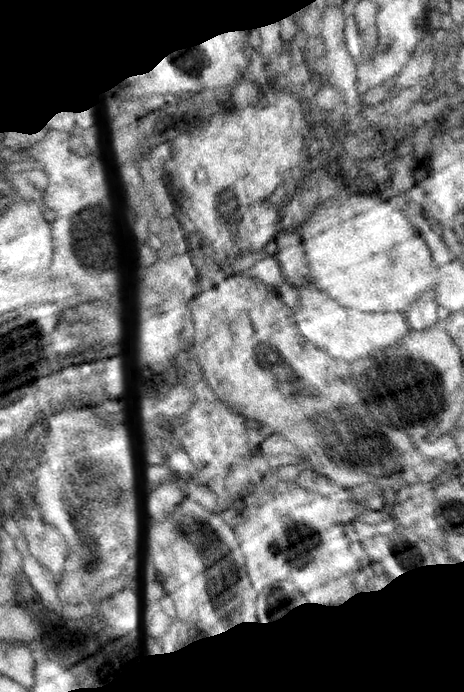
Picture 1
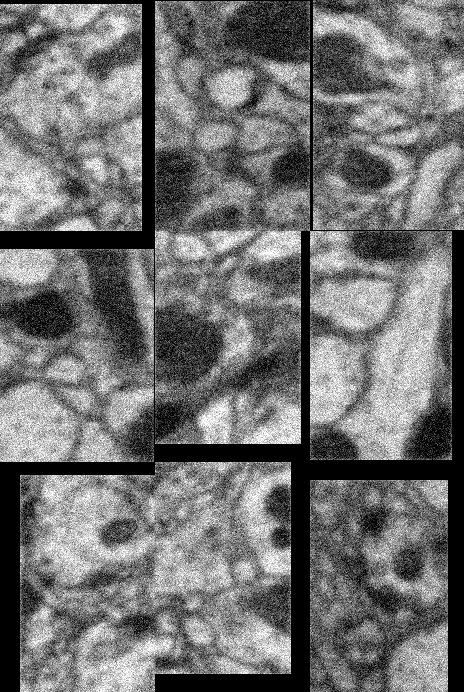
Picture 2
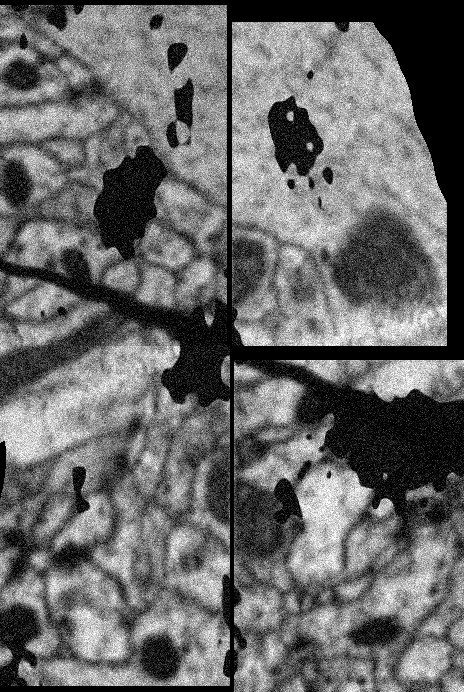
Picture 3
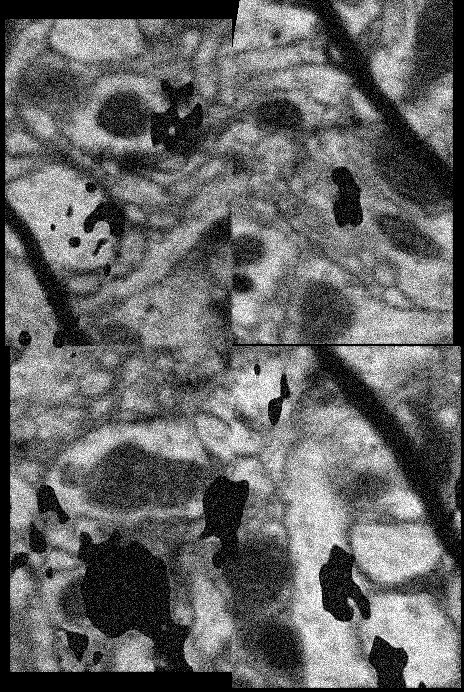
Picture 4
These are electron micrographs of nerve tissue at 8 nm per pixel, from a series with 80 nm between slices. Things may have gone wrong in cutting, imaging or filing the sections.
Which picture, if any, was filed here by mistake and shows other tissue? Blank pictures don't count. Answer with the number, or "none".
3

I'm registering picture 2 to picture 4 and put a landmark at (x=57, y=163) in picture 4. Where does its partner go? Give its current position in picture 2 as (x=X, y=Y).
(x=22, y=385)

